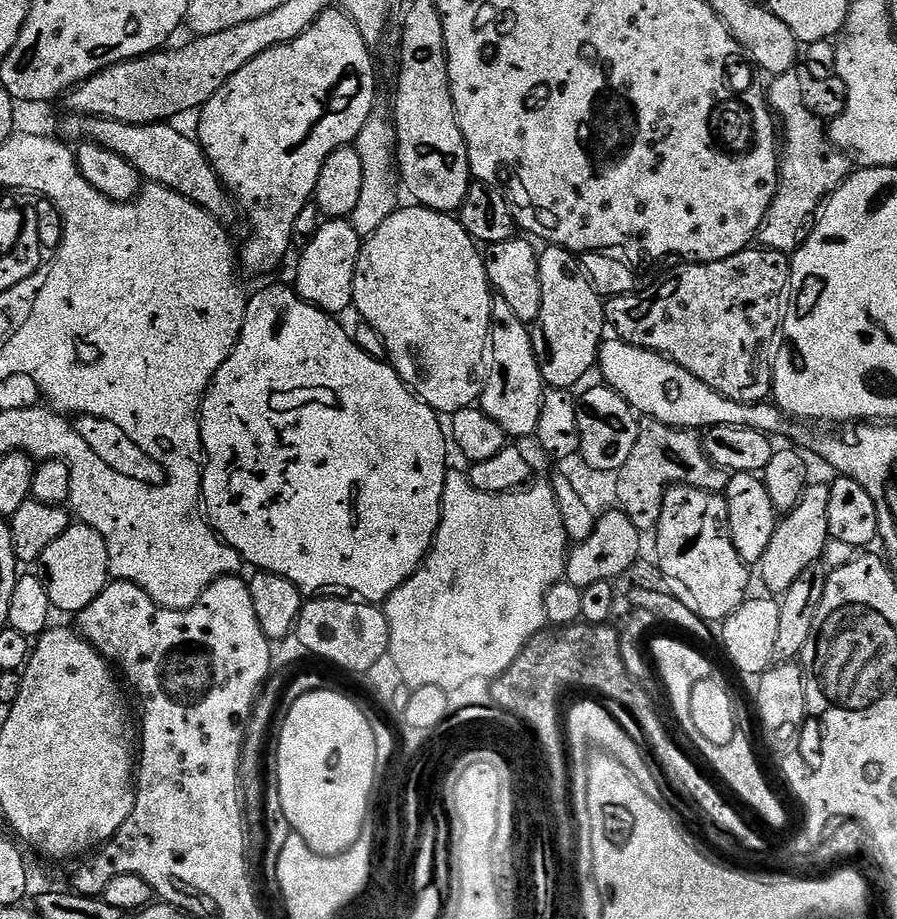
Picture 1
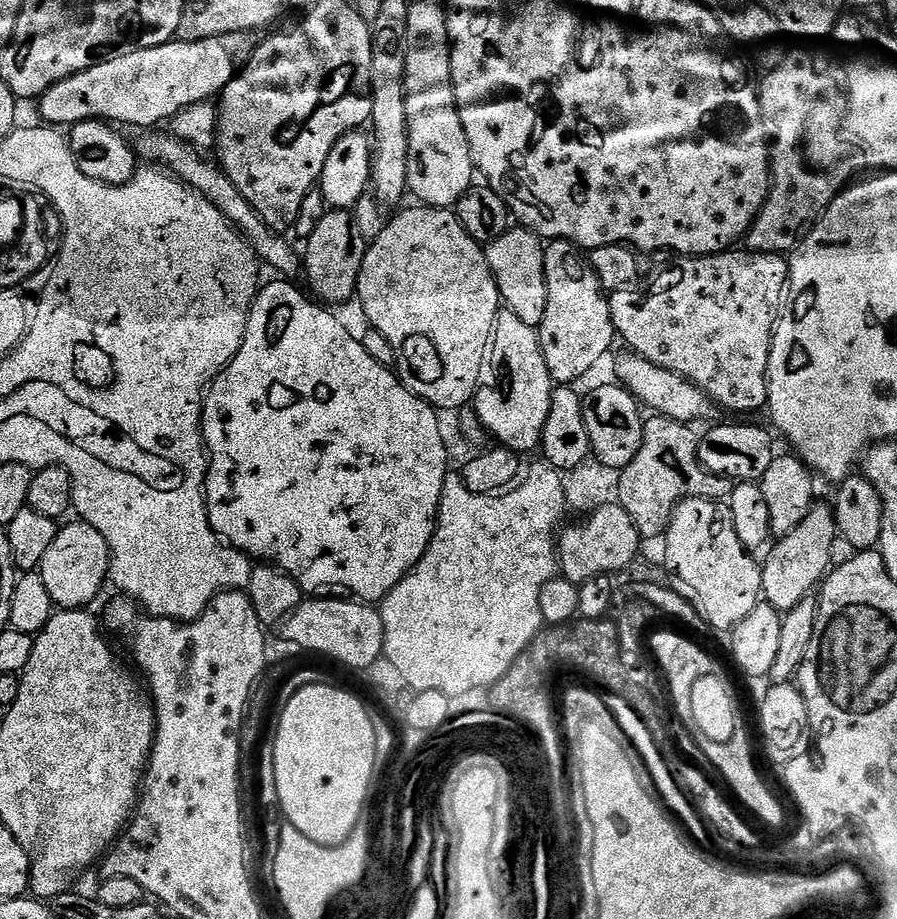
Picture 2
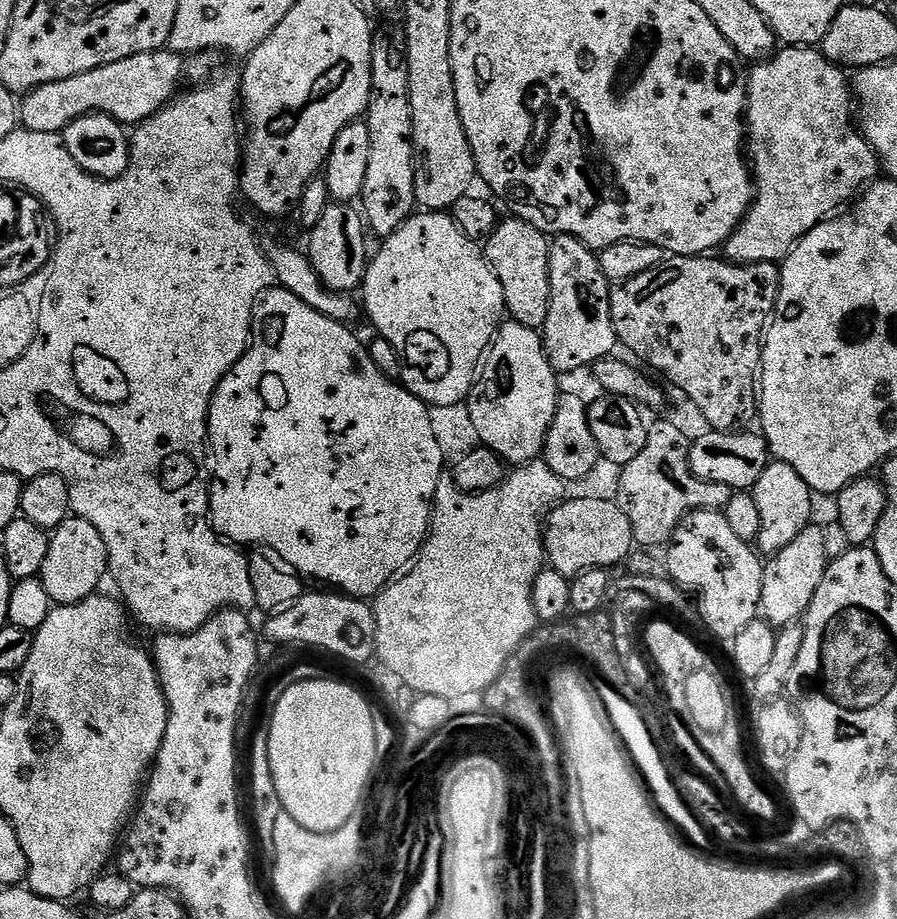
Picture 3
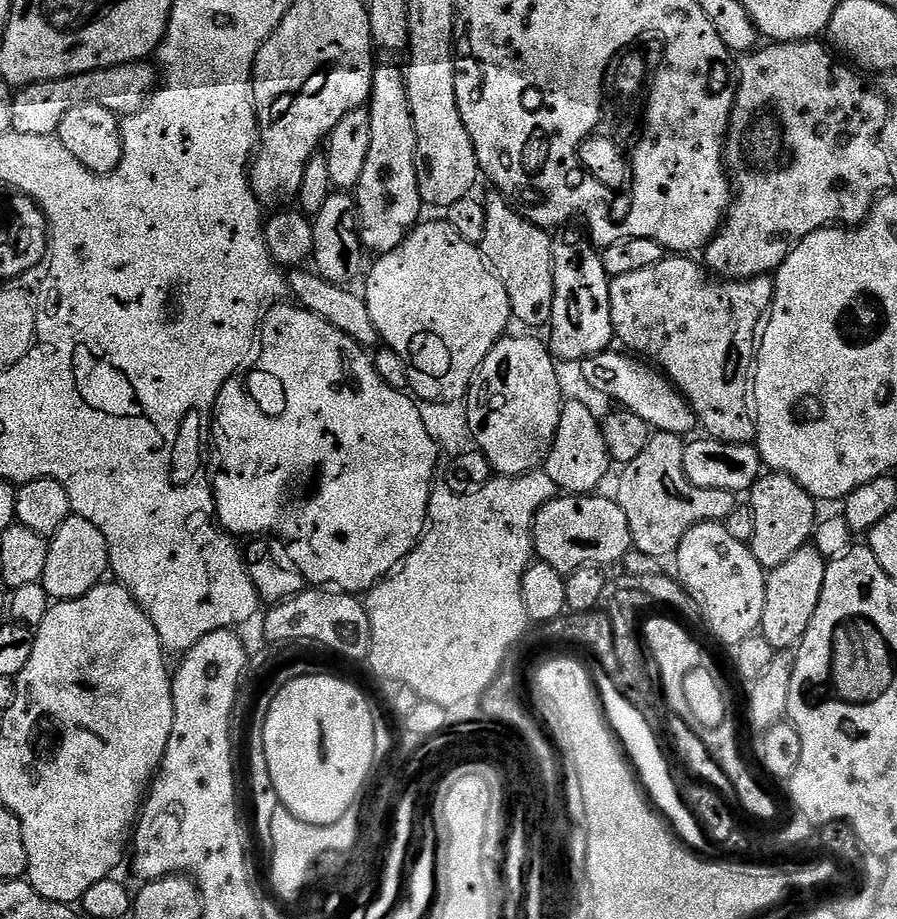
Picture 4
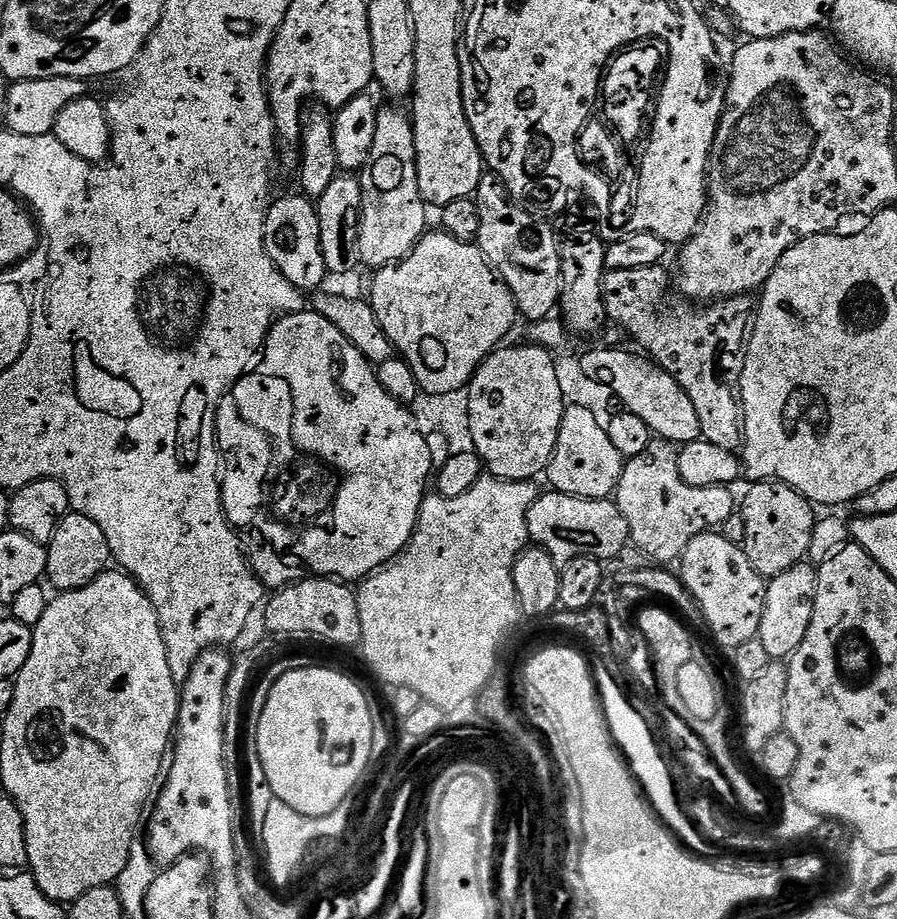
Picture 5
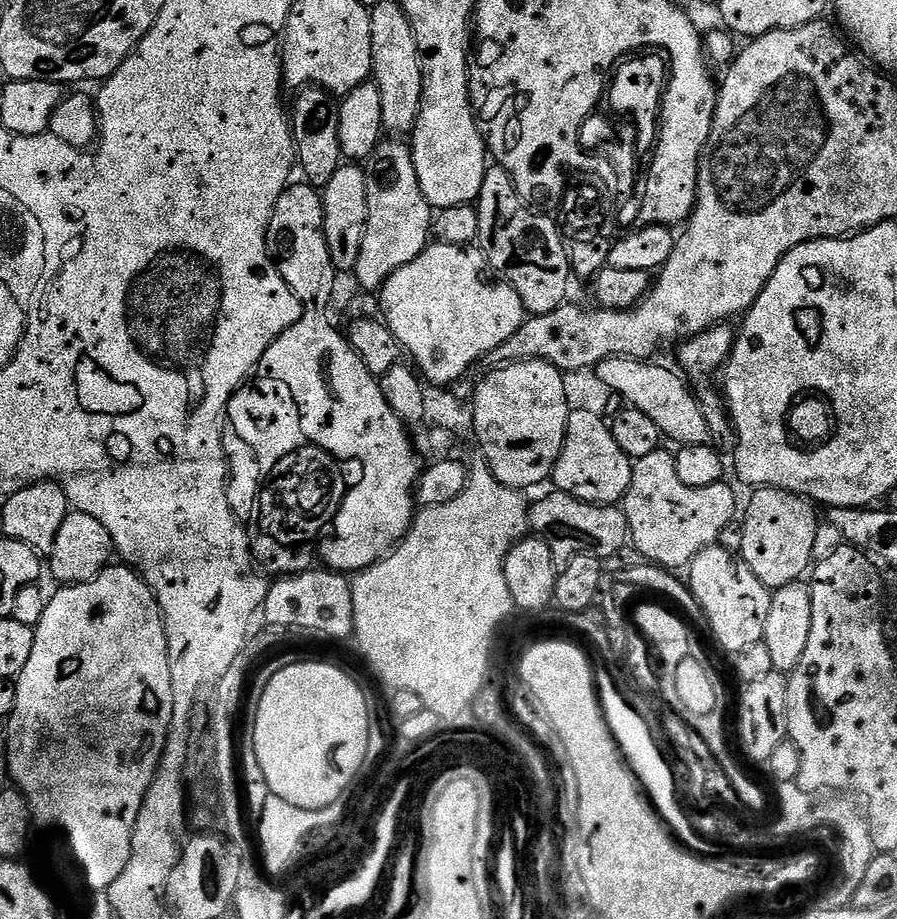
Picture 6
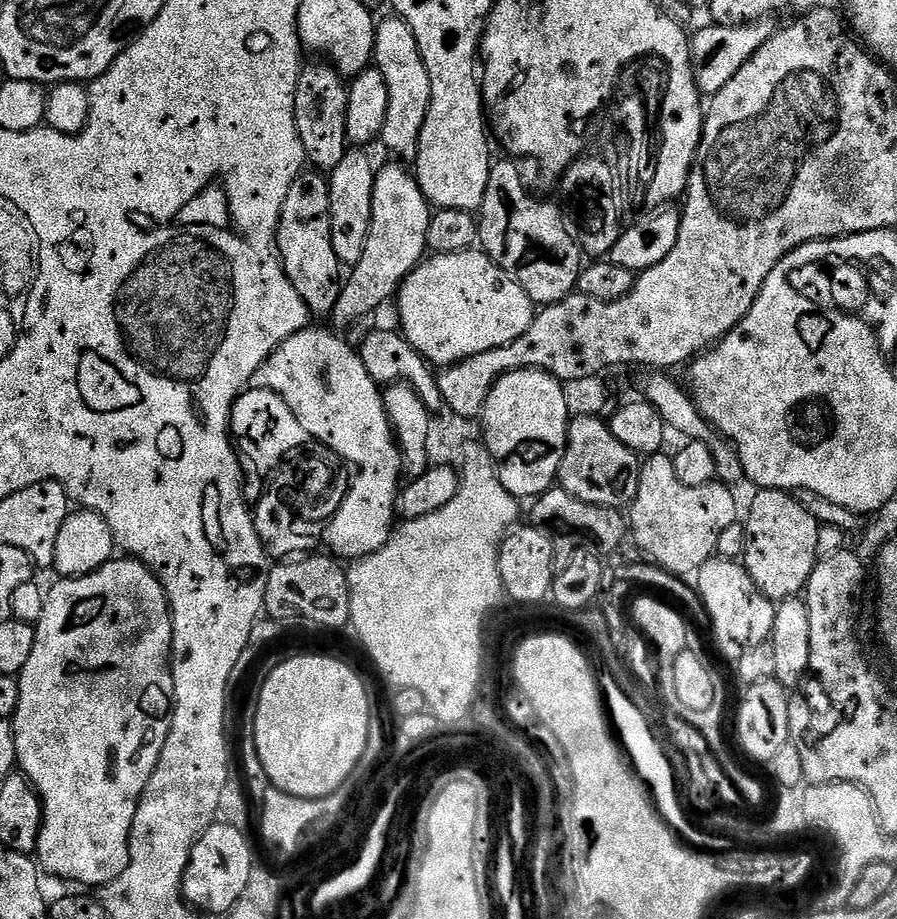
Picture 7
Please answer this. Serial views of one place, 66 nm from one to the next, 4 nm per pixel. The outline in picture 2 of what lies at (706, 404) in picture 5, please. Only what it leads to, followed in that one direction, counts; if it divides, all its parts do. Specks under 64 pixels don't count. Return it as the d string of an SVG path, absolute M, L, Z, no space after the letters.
M740 250L719 252L716 256L680 256L673 259L676 261L661 276L653 278L649 288L641 287L639 290L611 293L608 305L612 315L612 325L616 327L617 337L621 341L624 339L632 347L629 349L635 355L686 378L691 384L698 386L698 390L702 390L717 409L725 408L728 412L756 412L759 408L761 411L768 402L768 363L772 349L772 333L776 331L776 322L780 319L782 305L786 300L789 261L783 255L774 252L736 251Z

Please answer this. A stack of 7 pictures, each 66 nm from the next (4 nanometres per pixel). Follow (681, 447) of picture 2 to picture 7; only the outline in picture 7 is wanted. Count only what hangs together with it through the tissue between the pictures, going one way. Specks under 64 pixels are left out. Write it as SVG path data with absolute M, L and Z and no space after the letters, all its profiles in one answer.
M661 454L649 456L641 463L638 494L630 505L631 539L657 568L675 577L691 577L716 556L722 530L737 523L736 496L732 492L735 491L729 485L719 482L686 486L678 482L672 458Z

